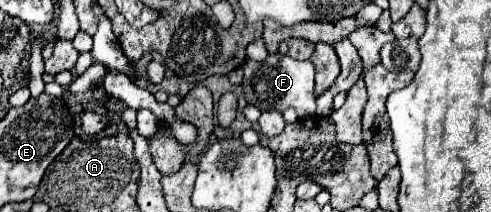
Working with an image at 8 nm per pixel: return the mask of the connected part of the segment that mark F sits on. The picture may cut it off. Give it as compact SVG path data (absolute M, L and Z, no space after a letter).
M269 54L267 60L263 62L263 66L255 60L245 60L243 62L243 92L245 92L245 100L247 104L257 106L259 110L277 110L283 112L285 108L295 108L299 118L307 118L307 116L315 116L315 68L311 66L311 62L299 62L293 60L289 56L283 54Z

